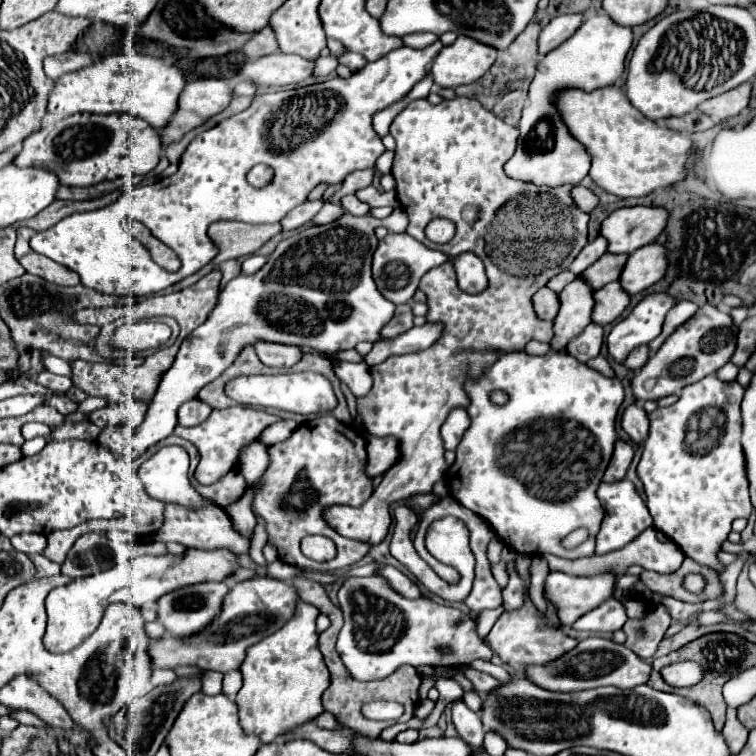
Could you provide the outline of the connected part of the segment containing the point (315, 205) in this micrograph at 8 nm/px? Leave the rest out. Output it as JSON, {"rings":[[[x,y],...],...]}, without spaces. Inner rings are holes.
{"rings":[[[315,200],[315,202],[305,202],[305,204],[293,208],[281,222],[283,230],[297,230],[297,228],[303,228],[303,226],[311,224],[311,220],[323,208],[323,204],[325,204],[323,200]]]}

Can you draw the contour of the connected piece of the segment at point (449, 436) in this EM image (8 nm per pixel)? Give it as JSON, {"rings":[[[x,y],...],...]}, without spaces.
{"rings":[[[463,408],[451,410],[445,424],[441,426],[441,436],[443,436],[443,442],[445,442],[445,450],[455,450],[457,444],[461,442],[461,436],[467,432],[467,428],[469,428],[467,410],[463,410]]]}

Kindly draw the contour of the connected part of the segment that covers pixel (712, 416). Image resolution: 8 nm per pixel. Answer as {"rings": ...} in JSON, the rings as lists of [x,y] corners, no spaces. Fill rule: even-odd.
{"rings":[[[715,374],[703,378],[701,382],[689,384],[681,390],[679,400],[669,406],[669,408],[657,408],[651,418],[651,432],[649,438],[643,444],[643,456],[639,462],[639,480],[645,486],[647,494],[647,506],[653,516],[653,528],[659,532],[667,534],[681,550],[685,556],[695,560],[701,566],[707,566],[715,572],[723,572],[725,564],[719,562],[717,552],[721,550],[721,544],[727,540],[731,532],[731,524],[735,518],[749,518],[753,512],[751,500],[749,500],[749,482],[745,478],[745,457],[741,448],[741,400],[743,400],[743,386],[739,382],[723,382]],[[699,414],[699,420],[717,420],[713,432],[721,432],[719,446],[713,448],[711,452],[699,456],[699,454],[689,454],[685,450],[685,432],[687,432],[687,422],[691,416]],[[651,458],[663,458],[667,462],[663,464],[647,464]]]}

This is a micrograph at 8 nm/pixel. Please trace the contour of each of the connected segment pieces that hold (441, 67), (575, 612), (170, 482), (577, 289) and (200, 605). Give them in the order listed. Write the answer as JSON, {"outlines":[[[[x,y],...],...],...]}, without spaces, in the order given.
{"outlines":[[[[459,36],[433,60],[433,80],[441,88],[457,88],[479,80],[495,62],[497,52],[473,38]]],[[[551,572],[545,580],[545,598],[555,606],[561,626],[571,626],[591,608],[611,598],[613,586],[615,576],[611,574],[577,578],[563,572]]],[[[181,446],[161,448],[141,466],[141,480],[147,494],[161,502],[177,502],[183,506],[209,502],[191,486],[189,466],[189,455]]],[[[579,276],[559,294],[561,310],[555,318],[555,336],[551,340],[553,350],[563,350],[575,336],[579,336],[591,322],[591,312],[595,306],[593,288]]],[[[205,582],[165,594],[163,598],[159,598],[159,622],[167,628],[167,634],[171,638],[189,638],[191,634],[199,634],[199,630],[205,630],[219,616],[227,592],[229,592],[227,584]]]]}

